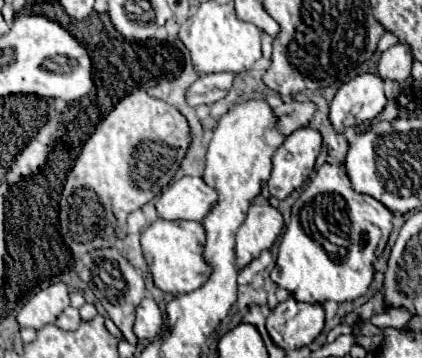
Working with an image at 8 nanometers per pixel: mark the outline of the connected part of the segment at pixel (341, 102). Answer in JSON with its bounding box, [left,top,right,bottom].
[330,73,386,131]

